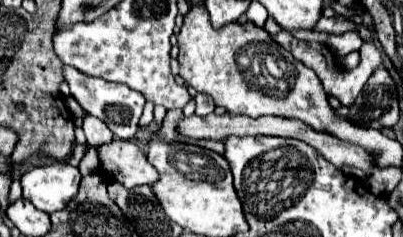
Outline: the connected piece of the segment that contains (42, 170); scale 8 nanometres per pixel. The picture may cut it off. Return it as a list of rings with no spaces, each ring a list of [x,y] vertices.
[[[56,161],[52,165],[40,165],[22,175],[22,195],[30,199],[36,209],[56,213],[68,205],[74,193],[78,193],[80,179],[78,167],[72,167],[70,163]]]

